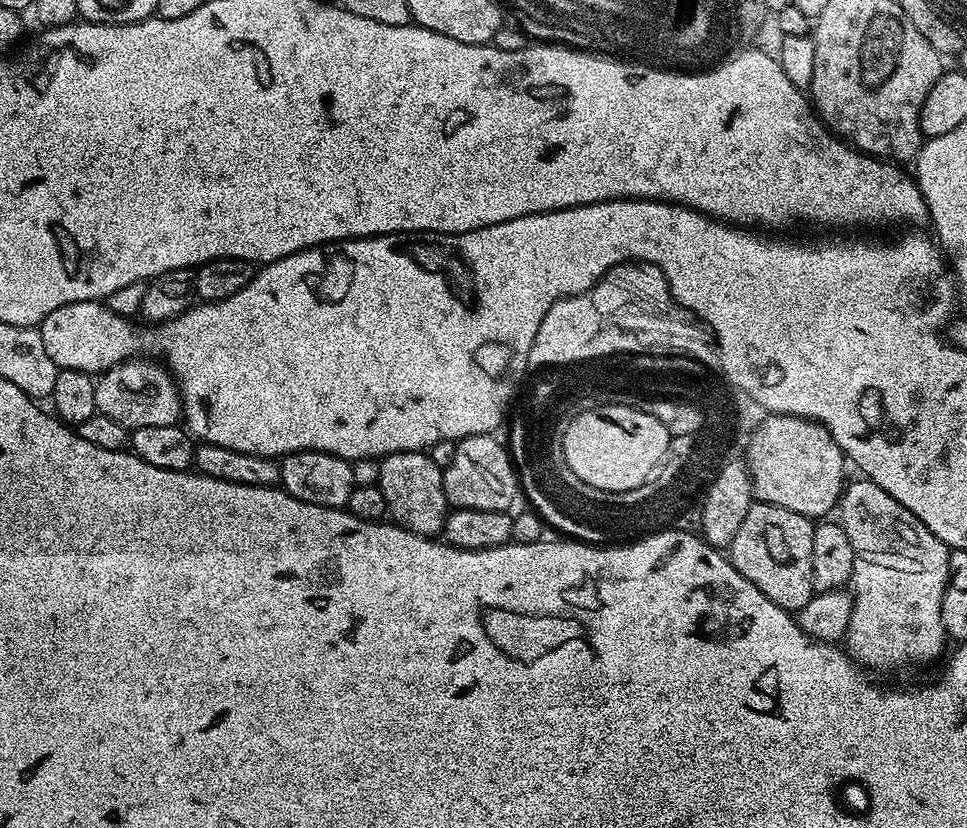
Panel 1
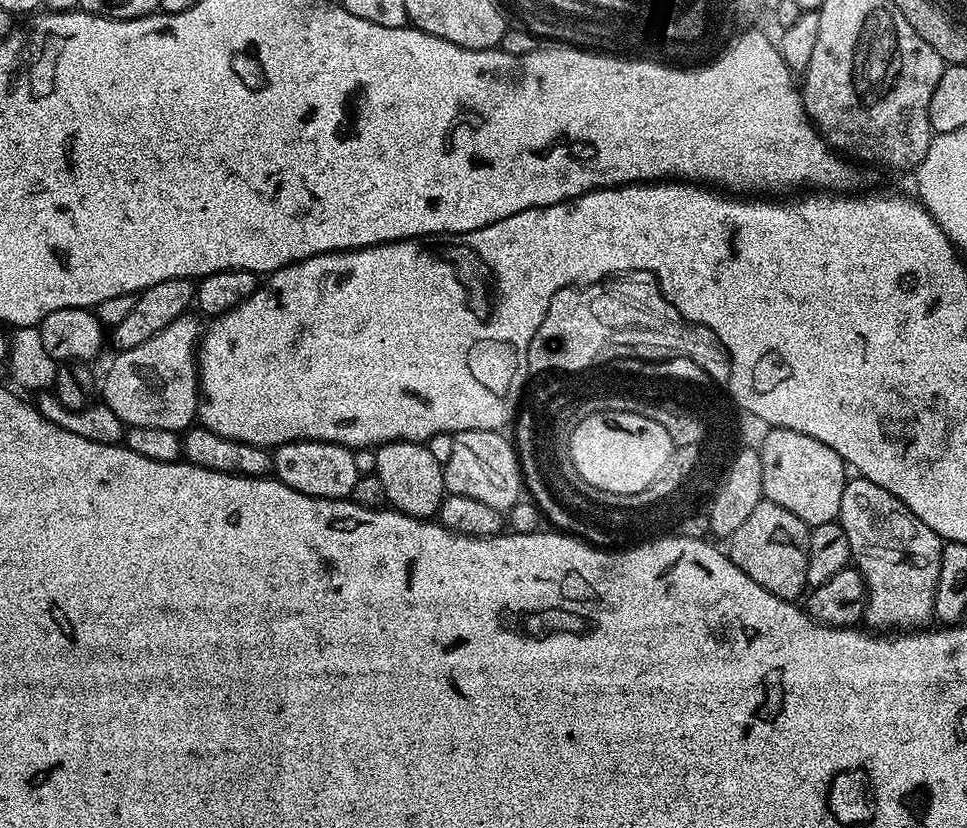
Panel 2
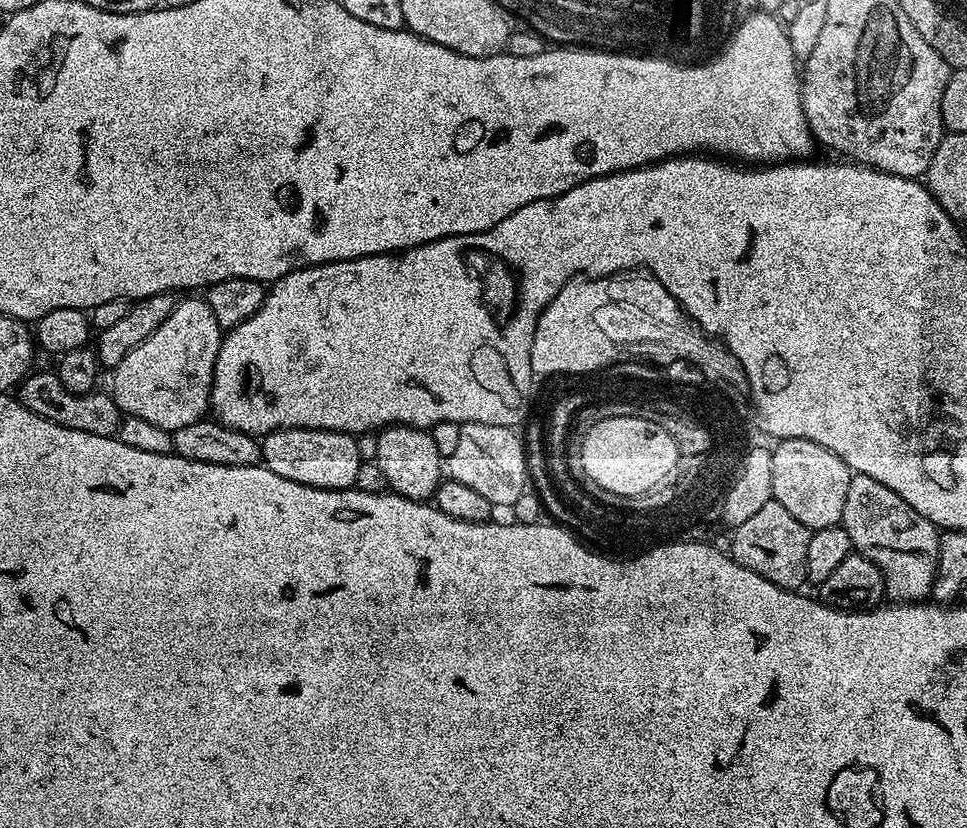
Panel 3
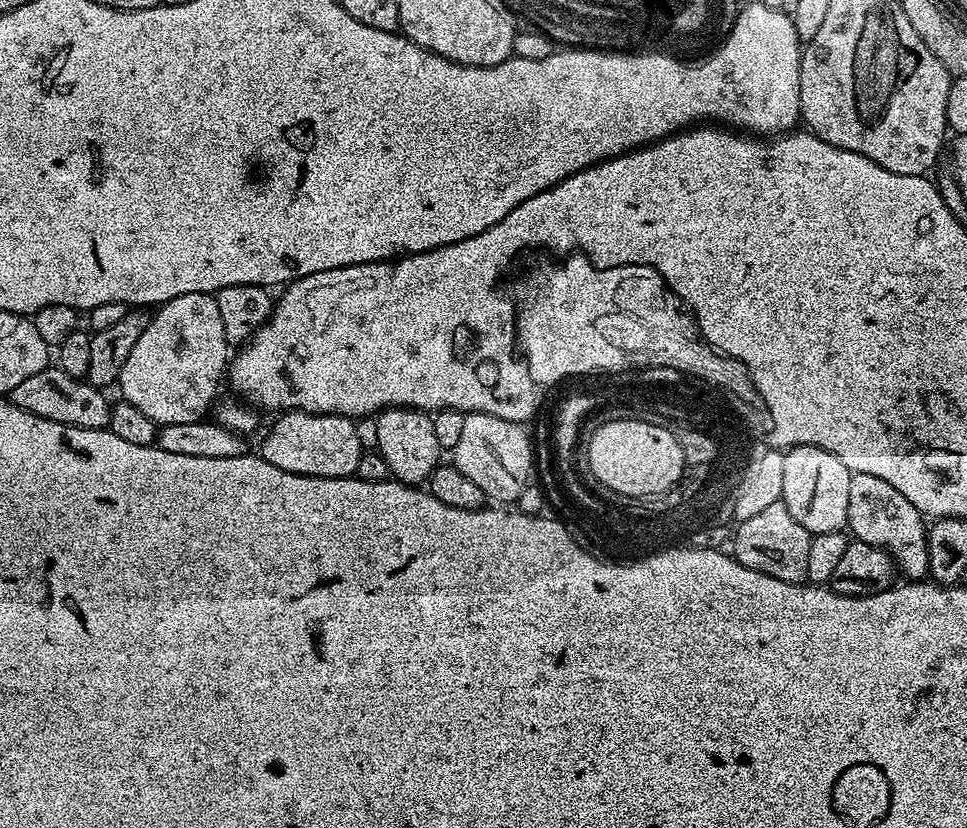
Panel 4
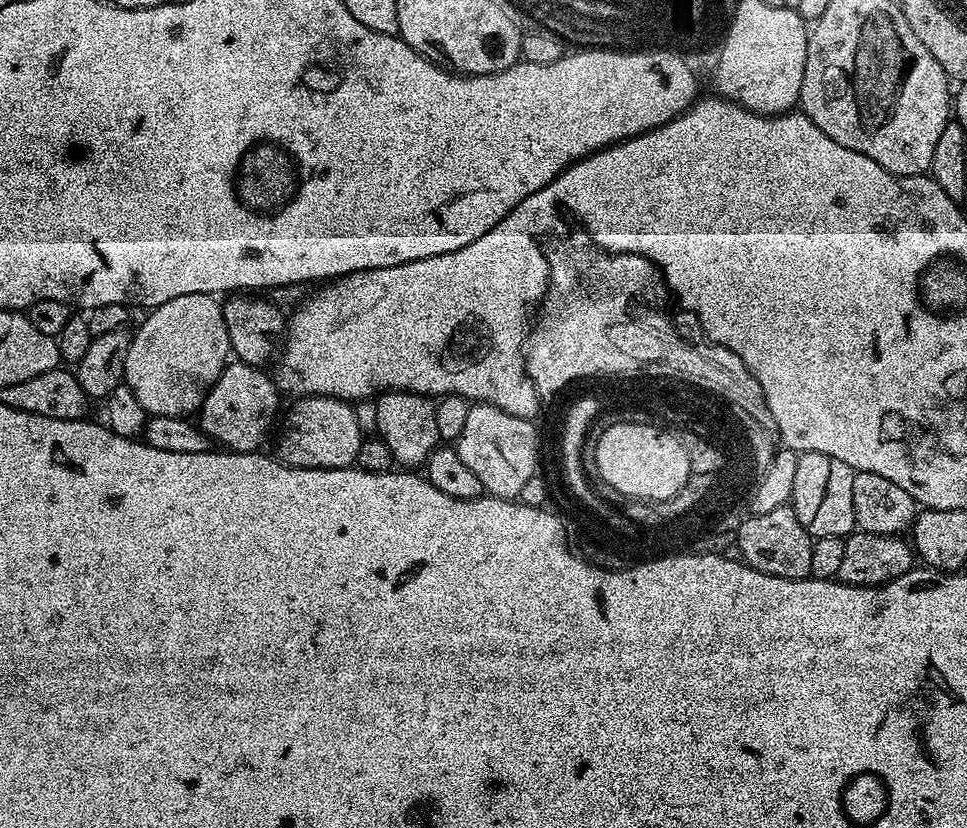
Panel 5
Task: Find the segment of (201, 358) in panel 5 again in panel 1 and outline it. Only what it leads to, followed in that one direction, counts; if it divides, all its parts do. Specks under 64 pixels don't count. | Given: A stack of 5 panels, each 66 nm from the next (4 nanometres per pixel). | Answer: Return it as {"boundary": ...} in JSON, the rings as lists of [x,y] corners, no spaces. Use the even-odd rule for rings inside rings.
{"boundary":[[[133,358],[103,373],[95,381],[95,408],[99,415],[112,418],[119,425],[126,426],[131,432],[144,426],[164,426],[176,424],[181,417],[183,408],[180,404],[179,385],[171,373],[160,363],[150,362],[148,358]]]}

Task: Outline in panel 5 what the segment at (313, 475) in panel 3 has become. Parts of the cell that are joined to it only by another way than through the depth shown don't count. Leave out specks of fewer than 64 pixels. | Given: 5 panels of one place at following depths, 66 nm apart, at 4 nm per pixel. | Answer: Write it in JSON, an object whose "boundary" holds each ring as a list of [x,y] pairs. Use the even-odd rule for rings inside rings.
{"boundary":[[[332,396],[299,397],[288,412],[276,440],[274,454],[292,468],[342,469],[353,467],[364,433],[358,426],[355,409]]]}

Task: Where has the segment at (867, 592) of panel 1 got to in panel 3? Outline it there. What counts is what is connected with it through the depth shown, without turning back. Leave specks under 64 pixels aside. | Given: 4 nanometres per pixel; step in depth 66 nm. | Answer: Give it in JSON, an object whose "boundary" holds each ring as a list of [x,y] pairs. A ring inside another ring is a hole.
{"boundary":[[[853,474],[850,478],[850,487],[846,489],[846,506],[842,506],[840,524],[850,534],[853,549],[860,552],[884,575],[884,591],[896,602],[924,602],[932,595],[932,583],[938,570],[938,546],[940,532],[918,510],[911,508],[894,490],[882,486],[882,482],[874,482],[874,478]]]}

